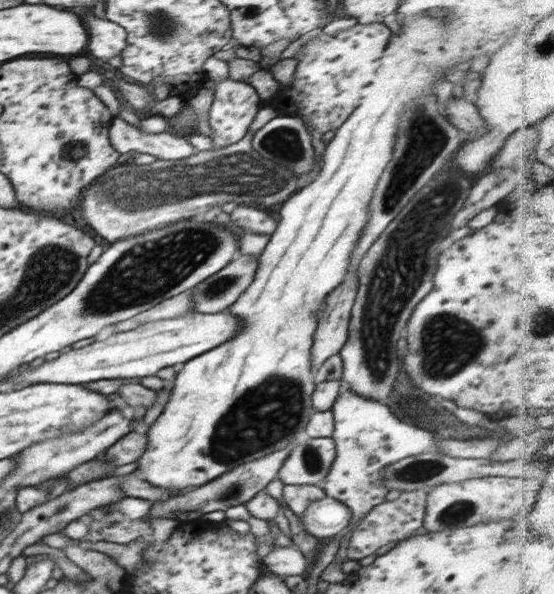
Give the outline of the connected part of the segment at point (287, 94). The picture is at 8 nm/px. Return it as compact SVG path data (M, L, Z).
M383 22L358 23L348 30L344 30L338 34L335 33L334 36L329 36L325 32L321 32L301 48L301 53L297 53L292 57L299 60L297 70L295 70L295 76L293 76L293 84L282 83L282 89L280 89L282 96L263 100L262 106L266 107L269 105L279 111L281 113L280 115L299 116L299 119L303 123L308 122L308 125L305 125L305 127L309 133L313 131L311 137L314 149L317 155L323 155L326 144L321 140L322 135L327 131L333 131L333 129L341 127L349 119L349 115L360 106L363 89L367 87L369 79L375 75L375 69L381 67L379 57L382 57L384 49L388 46L392 35L391 29L385 26Z

